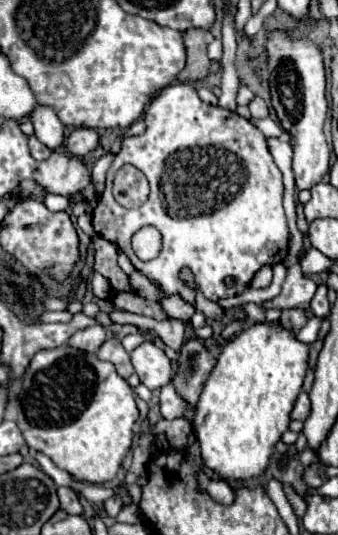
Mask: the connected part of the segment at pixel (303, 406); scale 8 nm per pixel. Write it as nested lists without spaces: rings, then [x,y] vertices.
[[[300,393],[298,395],[298,399],[296,399],[296,403],[294,403],[294,409],[292,409],[292,419],[300,419],[300,421],[304,421],[306,417],[308,417],[308,413],[310,413],[310,399],[308,399],[308,393]]]

